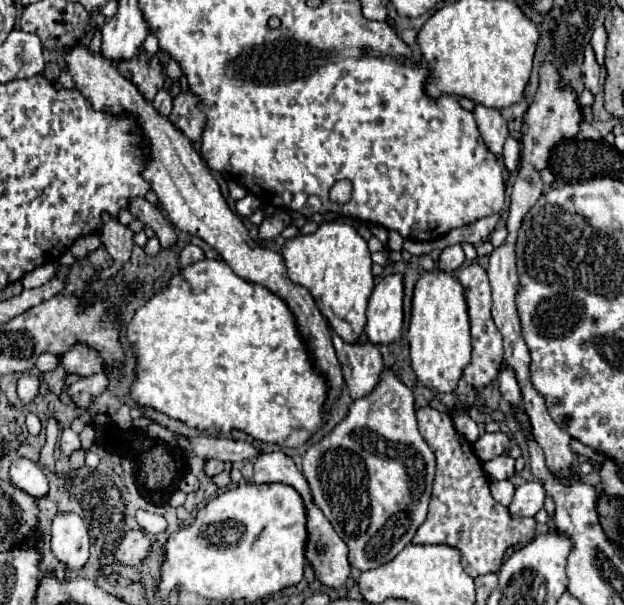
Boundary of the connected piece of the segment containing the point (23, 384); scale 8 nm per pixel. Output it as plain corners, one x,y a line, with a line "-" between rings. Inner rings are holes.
25,373
19,379
19,383
17,383
17,395
19,395
19,399
21,399
23,405
31,403
39,395
39,383
41,383
39,377
33,375
33,373

